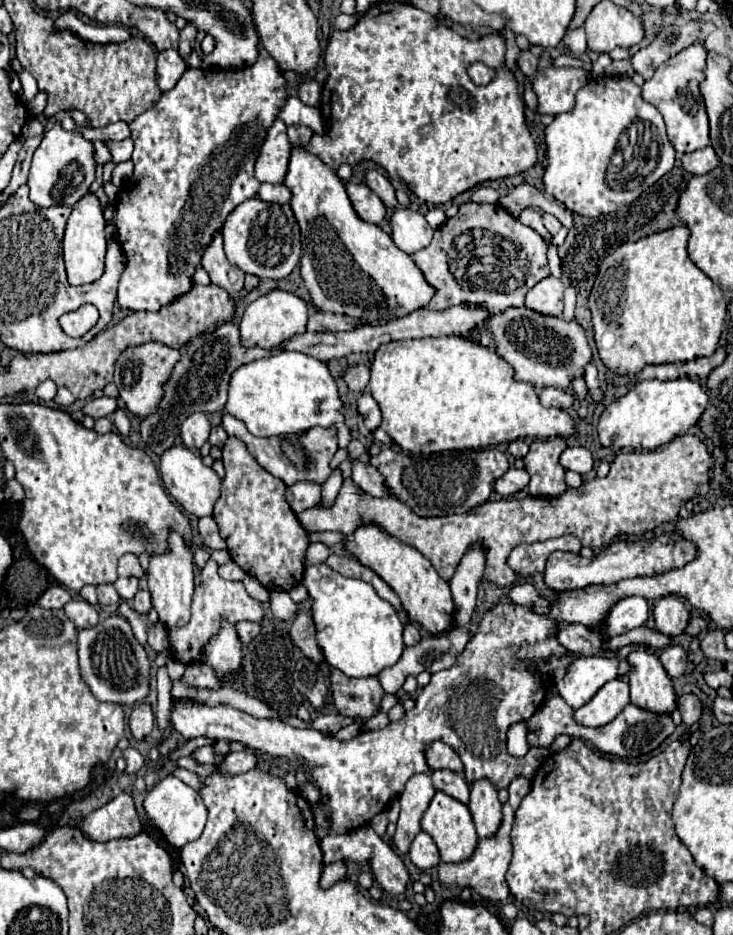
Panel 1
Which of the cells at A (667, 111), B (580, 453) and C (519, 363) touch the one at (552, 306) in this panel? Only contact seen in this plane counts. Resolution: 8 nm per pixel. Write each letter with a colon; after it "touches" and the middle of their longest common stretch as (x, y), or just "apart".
A: apart
B: apart
C: touches (540, 312)

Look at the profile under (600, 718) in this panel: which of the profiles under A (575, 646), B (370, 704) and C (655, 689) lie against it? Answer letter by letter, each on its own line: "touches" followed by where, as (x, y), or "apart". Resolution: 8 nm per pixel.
A: apart
B: apart
C: touches (629, 691)

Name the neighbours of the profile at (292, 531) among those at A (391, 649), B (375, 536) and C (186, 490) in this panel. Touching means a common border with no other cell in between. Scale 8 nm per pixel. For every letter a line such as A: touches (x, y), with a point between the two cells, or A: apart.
A: touches (303, 574)
B: apart
C: touches (218, 497)

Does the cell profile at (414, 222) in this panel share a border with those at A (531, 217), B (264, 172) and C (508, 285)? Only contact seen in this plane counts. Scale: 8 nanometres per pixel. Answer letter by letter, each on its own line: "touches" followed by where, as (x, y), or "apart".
A: apart
B: apart
C: touches (427, 245)

